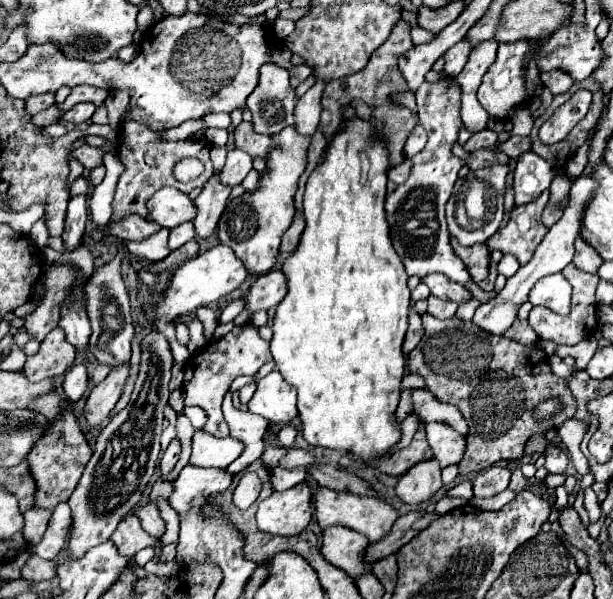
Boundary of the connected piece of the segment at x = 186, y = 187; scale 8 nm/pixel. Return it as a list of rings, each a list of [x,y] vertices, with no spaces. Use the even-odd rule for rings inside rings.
[[[126,118],[122,126],[130,126],[130,128],[124,134],[122,144],[116,150],[118,156],[120,156],[120,160],[126,166],[124,174],[118,180],[116,196],[114,196],[114,202],[112,202],[112,208],[114,208],[114,216],[116,218],[122,218],[126,214],[140,214],[142,218],[148,218],[146,202],[148,202],[148,198],[154,192],[158,192],[164,186],[174,186],[174,188],[178,188],[182,192],[190,192],[194,188],[202,188],[204,182],[214,174],[214,168],[212,168],[212,162],[210,162],[210,156],[208,156],[208,150],[210,150],[210,144],[208,142],[160,142],[160,134],[148,130],[146,126],[140,126],[138,122],[132,122],[130,118]],[[186,156],[192,156],[192,158],[202,160],[204,162],[204,172],[194,182],[182,184],[182,182],[178,182],[174,178],[172,168],[174,168],[174,164],[178,160],[182,160]]]

